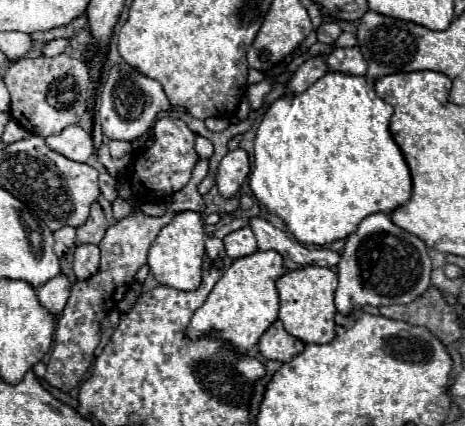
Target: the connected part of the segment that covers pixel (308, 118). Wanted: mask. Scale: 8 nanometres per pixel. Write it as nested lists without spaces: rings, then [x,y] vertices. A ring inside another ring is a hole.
[[[327,72],[313,86],[309,86],[303,94],[283,96],[283,98],[275,100],[269,106],[263,122],[259,124],[257,136],[255,136],[255,160],[253,160],[253,170],[251,170],[251,176],[249,176],[249,184],[251,184],[251,190],[253,190],[255,198],[269,212],[277,214],[285,222],[287,230],[301,244],[315,244],[315,246],[325,246],[325,244],[331,244],[335,240],[345,240],[349,234],[353,234],[357,230],[359,222],[363,218],[367,218],[369,214],[375,214],[375,212],[393,212],[399,206],[407,204],[409,198],[411,198],[411,190],[413,190],[411,172],[409,172],[409,166],[405,162],[405,156],[403,156],[401,148],[397,146],[397,142],[393,140],[393,136],[389,132],[389,120],[391,120],[391,116],[393,116],[393,106],[387,104],[387,102],[383,102],[381,98],[377,98],[375,88],[365,80],[365,76],[349,76],[349,74],[341,74],[341,72]]]

